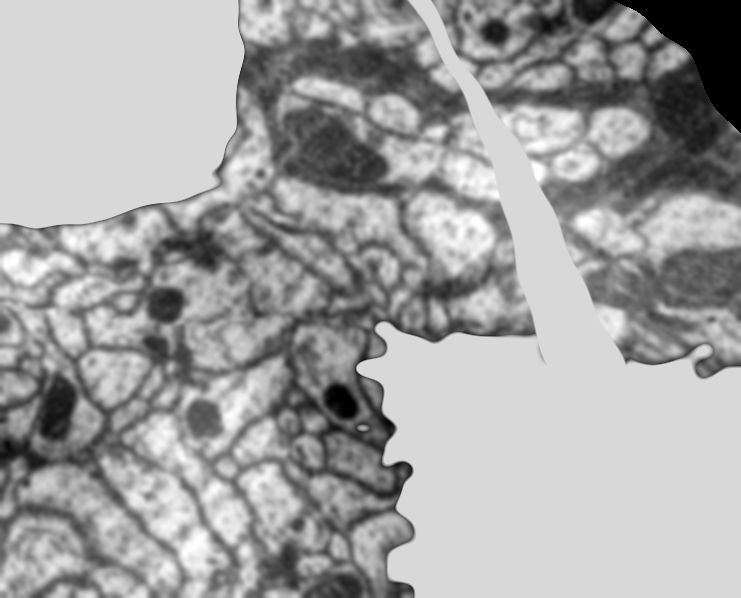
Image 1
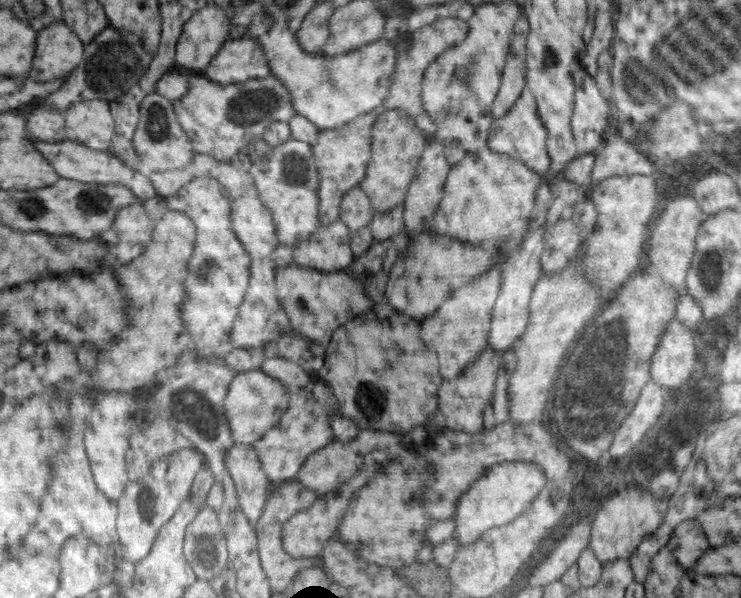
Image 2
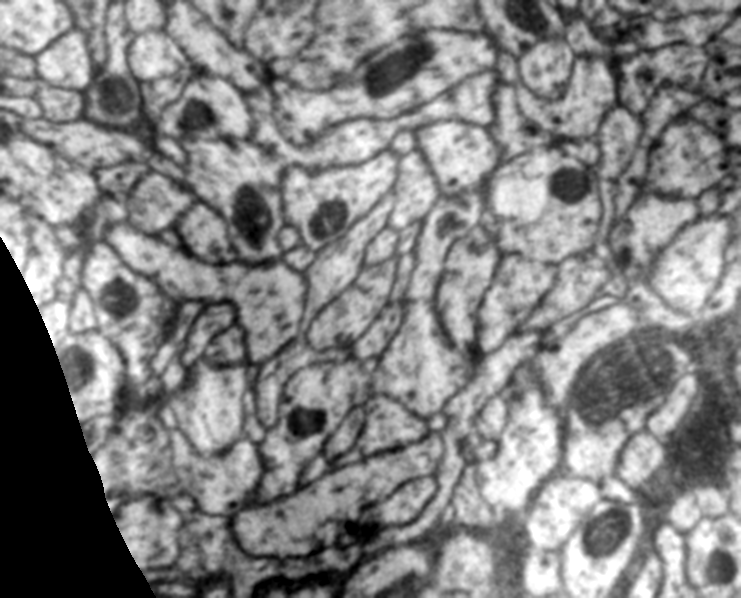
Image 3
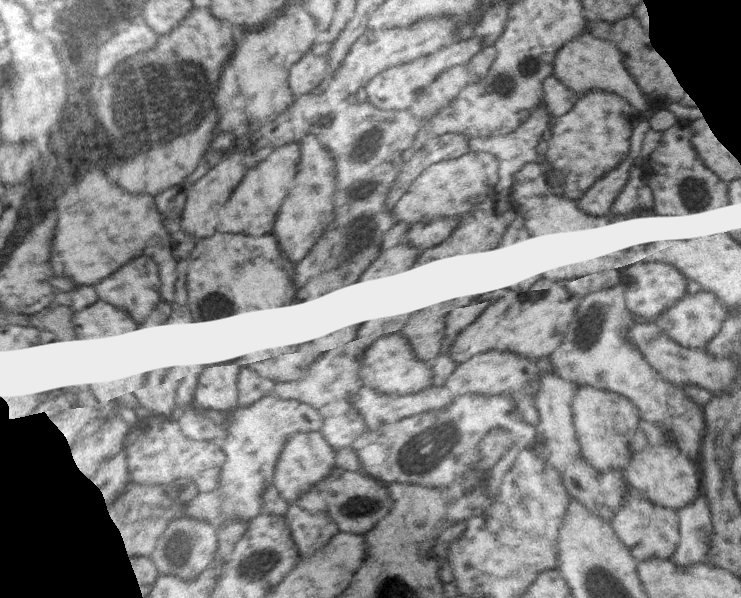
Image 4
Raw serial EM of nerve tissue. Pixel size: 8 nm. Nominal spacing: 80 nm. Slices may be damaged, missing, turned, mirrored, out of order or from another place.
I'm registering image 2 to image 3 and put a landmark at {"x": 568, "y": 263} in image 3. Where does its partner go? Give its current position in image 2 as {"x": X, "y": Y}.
{"x": 443, "y": 387}

